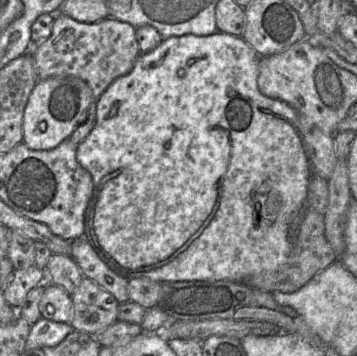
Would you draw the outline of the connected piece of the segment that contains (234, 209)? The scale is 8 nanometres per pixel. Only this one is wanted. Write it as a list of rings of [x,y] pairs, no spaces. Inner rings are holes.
[[[221,31],[205,36],[169,37],[154,50],[141,53],[132,70],[113,81],[96,100],[95,125],[76,151],[76,159],[91,174],[94,187],[84,215],[83,236],[118,275],[127,280],[145,277],[153,282],[241,282],[250,275],[274,270],[288,260],[305,217],[305,209],[308,209],[312,170],[300,132],[298,113],[287,103],[263,95],[258,88],[260,57],[243,37]]]

